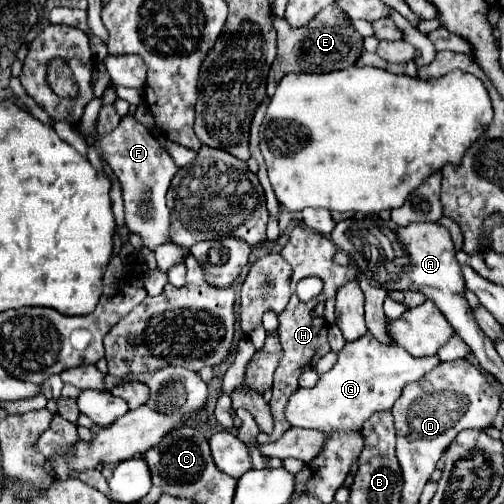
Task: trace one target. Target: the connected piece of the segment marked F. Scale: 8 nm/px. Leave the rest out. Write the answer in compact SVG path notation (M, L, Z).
M132 113L124 115L120 125L108 135L96 135L96 143L108 161L112 173L118 177L122 187L124 211L126 211L126 227L130 233L140 235L144 247L154 251L156 247L170 241L168 225L170 211L166 205L166 191L170 187L172 177L178 171L178 165L166 153L166 149L156 141L156 137L134 119Z

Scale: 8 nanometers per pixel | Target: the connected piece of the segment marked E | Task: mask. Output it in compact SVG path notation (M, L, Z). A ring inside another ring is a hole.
M336 3L324 7L306 27L290 27L284 17L272 15L274 29L278 31L278 57L272 63L268 73L268 97L272 97L282 75L290 71L308 71L308 73L330 73L348 69L356 63L364 49L364 37L352 27L348 15L336 7Z

